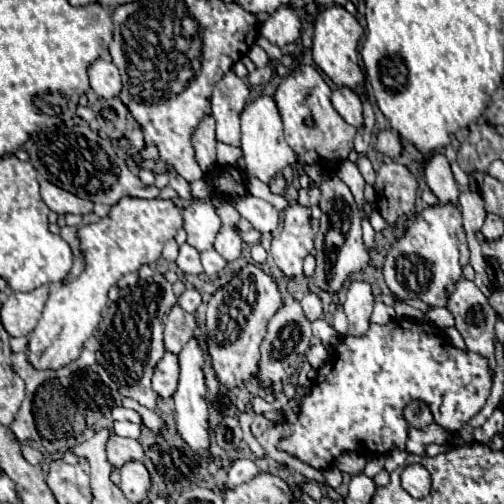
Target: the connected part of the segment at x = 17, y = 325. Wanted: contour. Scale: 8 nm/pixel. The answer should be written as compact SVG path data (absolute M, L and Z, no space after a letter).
M40 286L32 292L12 292L2 306L2 324L10 336L28 336L38 324L44 302L48 296L48 286Z

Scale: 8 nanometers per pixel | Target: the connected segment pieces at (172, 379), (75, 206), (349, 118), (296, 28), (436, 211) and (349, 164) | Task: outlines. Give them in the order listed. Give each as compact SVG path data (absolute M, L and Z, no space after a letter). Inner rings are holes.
M166 352L160 364L156 366L152 388L158 392L158 396L172 398L172 394L176 392L176 386L178 386L178 358Z
M40 178L40 190L42 190L42 200L56 214L82 214L84 216L94 210L94 204L90 200L82 200L66 190L50 184L44 178Z
M336 88L332 92L332 106L350 126L354 126L354 128L364 126L362 102L360 102L358 94L352 92L350 88Z
M284 6L284 8L278 8L274 14L270 14L262 22L260 32L270 44L284 48L286 44L292 44L300 38L300 28L302 28L302 24L300 24L298 12Z
M438 204L438 206L422 210L418 216L414 216L408 222L404 222L404 226L406 226L404 238L400 238L390 248L390 252L386 254L386 260L384 260L386 284L388 284L388 288L392 290L392 294L396 298L422 300L428 306L444 308L446 302L448 302L448 296L454 290L456 280L462 278L462 267L469 263L470 258L466 234L462 225L462 214L454 204Z
M344 160L344 164L340 164L340 168L338 168L338 178L350 188L350 192L352 192L356 204L358 204L360 216L368 218L368 214L364 210L364 186L366 186L366 182L364 182L364 178L362 178L356 162Z

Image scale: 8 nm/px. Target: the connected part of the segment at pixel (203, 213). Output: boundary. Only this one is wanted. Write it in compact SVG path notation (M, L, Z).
M200 200L198 204L184 208L184 228L188 232L186 242L198 252L204 252L212 248L214 238L222 228L222 220L208 202Z

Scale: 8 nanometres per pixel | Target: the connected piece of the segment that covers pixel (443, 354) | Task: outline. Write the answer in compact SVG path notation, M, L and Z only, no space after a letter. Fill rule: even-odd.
M394 320L384 326L372 324L360 338L344 338L330 354L328 362L318 370L310 394L304 398L298 422L278 442L278 450L306 462L316 470L324 470L344 452L358 452L366 458L386 456L392 450L406 450L408 422L404 408L412 400L428 404L434 422L450 434L456 434L486 404L492 390L492 372L488 360L478 352L458 350L428 322Z

